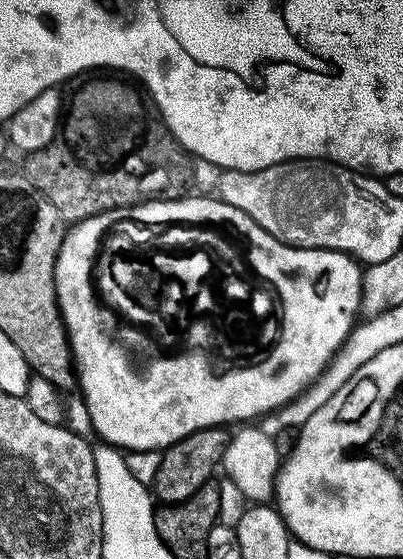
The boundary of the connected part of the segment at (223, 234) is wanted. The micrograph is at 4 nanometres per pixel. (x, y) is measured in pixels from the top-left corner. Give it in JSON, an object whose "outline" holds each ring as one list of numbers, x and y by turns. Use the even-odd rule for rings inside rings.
{"outline":[[186,196,186,197,183,197,183,198,176,198,176,199,175,199,175,200,171,200,171,201,170,201,170,202,166,202,166,201,163,201,163,202,159,202,159,203,155,203,155,202,144,202,144,203,142,203,142,204,141,204,141,206,140,206,140,208,130,208,130,209,128,209,128,210,110,210,110,211,109,211,109,213,107,213,107,214,97,214,97,215,96,215,96,216,95,216,95,217,94,217,94,218,88,218,88,219,87,219,87,220,83,220,83,221,82,221,82,222,78,222,78,223,76,223,76,224,73,224,73,225,70,225,70,226,69,226,69,227,68,227,68,230,67,230,67,233,66,233,66,235,65,235,65,238,64,238,64,239,63,239,63,240,62,240,62,246,61,246,61,250,60,250,60,251,59,251,59,252,58,252,58,256,57,256,57,262,56,262,56,263,55,263,55,264,54,264,54,282,55,282,55,286,54,286,54,292,55,292,55,294,56,294,56,303,57,303,57,304,58,304,58,305,59,305,59,314,60,314,60,317,61,317,61,318,62,318,62,319,63,319,63,326,64,326,64,329,65,329,65,330,66,330,66,331,67,331,67,338,68,338,68,334,69,334,69,338,70,338,70,340,71,340,71,341,73,341,73,342,74,342,74,344,75,344,75,345,77,345,77,347,75,347,75,348,74,348,74,350,73,350,73,358,74,358,74,359,73,359,73,358,72,358,72,361,73,361,73,362,74,362,74,363,75,363,75,370,76,370,76,373,77,373,77,374,78,374,78,375,79,375,79,386,80,386,80,382,81,382,81,390,82,390,82,392,83,392,83,393,85,393,85,406,86,406,86,408,87,408,87,409,89,409,89,422,90,422,90,424,91,424,91,425,93,425,93,430,94,430,94,432,95,432,95,433,97,433,97,434,98,434,98,436,99,436,99,437,101,437,101,438,98,438,98,439,100,439,100,441,101,441,101,442,102,442,102,443,105,443,105,444,108,444,108,445,111,445,111,446,115,446,115,447,118,447,118,448,120,448,120,449,121,449,121,450,122,450,122,451,125,451,125,452,130,452,130,451,129,451,129,450,137,450,137,451,133,451,133,452,161,452,161,449,163,449,163,448,164,448,164,446,173,446,173,445,175,445,175,444,176,444,176,442,177,442,177,445,178,445,178,444,181,444,181,443,184,443,184,441,185,441,185,439,186,439,186,438,189,438,189,437,191,437,191,435,192,435,192,434,198,434,198,432,199,432,199,431,200,431,200,430,207,430,207,429,210,429,210,428,221,428,221,427,224,427,224,426,225,426,225,425,226,425,226,424,229,424,229,423,225,423,225,422,241,422,241,421,243,421,243,420,244,420,244,418,254,418,254,420,257,420,257,419,260,419,260,418,261,418,261,417,262,417,262,416,264,416,264,415,266,415,266,414,268,414,268,413,270,413,270,412,276,412,276,411,278,411,278,410,280,410,280,409,282,409,282,408,285,408,285,407,288,407,288,406,289,406,289,405,290,405,290,403,292,403,292,402,293,402,293,401,294,401,294,399,296,399,296,398,297,398,297,397,298,397,298,395,300,395,300,394,301,394,301,393,302,393,302,391,304,391,304,390,305,390,305,389,306,389,306,387,308,387,308,386,309,386,309,385,310,385,310,384,312,384,312,383,314,383,314,382,316,382,316,381,317,381,317,379,318,379,318,378,320,378,320,377,321,377,321,375,322,375,322,373,323,373,323,371,324,371,324,370,325,370,325,368,326,368,326,367,327,367,327,366,328,366,328,365,329,365,329,363,330,363,330,362,332,362,332,361,333,361,333,359,334,359,334,355,335,355,335,354,337,354,337,352,338,352,338,351,339,351,339,350,341,350,341,348,342,348,342,347,343,347,343,346,344,346,344,345,345,345,345,343,346,343,346,341,347,341,347,339,348,339,348,337,349,337,349,335,350,335,350,333,351,333,351,331,352,331,352,330,353,330,353,329,354,329,354,326,353,326,353,317,355,317,355,316,356,316,356,317,358,317,358,314,359,314,359,311,360,311,360,308,361,308,361,282,362,282,362,279,363,279,363,270,362,270,362,267,361,267,361,266,360,266,360,265,358,265,358,263,357,263,357,262,356,262,356,261,354,261,354,259,352,259,352,258,350,258,350,257,349,257,349,255,348,255,348,254,339,254,339,253,337,253,337,251,336,251,336,250,322,250,322,249,319,249,319,250,303,250,303,249,300,249,300,248,298,248,298,247,296,247,296,246,288,246,288,245,287,245,287,244,283,244,283,243,282,243,282,242,280,242,280,241,279,241,279,240,275,240,275,236,271,236,271,235,270,235,270,234,268,234,268,233,267,233,267,232,266,232,266,230,264,230,264,229,263,229,263,228,259,228,259,224,255,224,255,220,251,220,251,216,247,216,247,215,246,215,246,214,244,214,244,213,243,213,243,212,239,212,239,211,238,211,238,210,236,210,236,209,235,209,235,208,231,208,231,207,230,207,230,206,228,206,228,204,227,204,227,203,225,203,225,202,222,202,222,201,221,201,221,199,220,199,220,197,217,197,217,196,212,196,212,197,213,197,213,198,193,198,193,197,194,197,194,196],[123,226,128,226,128,228,129,228,129,229,130,229,130,230,127,230,127,231,125,231,125,232,124,232,124,233,123,233,123,234,122,234,122,236,121,236,121,238,122,238,122,242,117,242,117,243,115,243,115,244,114,244,114,246,109,246,109,247,107,247,107,248,106,248,106,250,105,250,105,251,103,251,103,250,104,250,104,248,105,248,105,238,104,238,104,234,105,234,105,229,107,229,107,230,119,230,119,229,121,229,121,228,122,228,122,227,123,227],[92,278,101,278,101,283,99,283,99,284,98,284,98,286,97,286,97,294,98,294,98,296,99,296,99,297,101,297,101,298,102,298,102,300,103,300,103,301,105,301,105,302,110,302,110,304,111,304,111,305,113,305,113,306,114,306,114,308,115,308,115,309,117,309,117,310,118,310,118,312,119,312,119,313,121,313,121,314,122,314,122,316,123,316,123,317,125,317,125,318,126,318,126,320,127,320,127,321,129,321,129,322,133,322,133,326,134,326,134,328,135,328,135,329,137,329,137,330,138,330,138,334,137,334,137,338,138,338,138,340,139,340,139,341,141,341,141,342,145,342,145,341,147,341,147,340,148,340,148,338,149,338,149,334,148,334,148,330,149,330,149,326,161,326,161,325,163,325,163,324,164,324,164,322,165,322,165,310,164,310,164,308,163,308,163,307,161,307,161,305,165,305,165,306,173,306,173,307,171,307,171,308,170,308,170,310,169,310,169,314,170,314,170,316,171,316,171,317,173,317,173,318,177,318,177,317,179,317,179,316,180,316,180,314,181,314,181,310,180,310,180,308,179,308,179,307,177,307,177,306,193,306,193,305,197,305,197,306,205,306,205,346,181,346,181,347,179,347,179,348,178,348,178,350,177,350,177,354,176,354,176,352,175,352,175,351,173,351,173,350,169,350,169,351,167,351,167,352,166,352,166,354,165,354,165,355,163,355,163,356,162,356,162,358,160,358,160,356,159,356,159,355,157,355,157,354,156,354,156,352,155,352,155,351,153,351,153,350,137,350,137,351,135,351,135,352,134,352,134,354,133,354,133,358,134,358,134,360,135,360,135,361,137,361,137,366,132,366,132,364,131,364,131,363,129,363,129,358,128,358,128,356,127,356,127,355,125,355,125,350,124,350,124,348,123,348,123,347,121,347,121,346,116,346,116,344,115,344,115,343,113,343,113,342,108,342,108,340,107,340,107,339,105,339,105,338,104,338,104,336,103,336,103,335,101,335,101,326,100,326,100,322,101,322,101,310,100,310,100,308,99,308,99,307,97,307,97,302,96,302,96,300,95,300,95,299,93,299,93,288,92,288,92,286,93,286,93,282,92,282],[253,290,265,290,265,298,249,298,249,297,251,297,251,296,252,296,252,294,253,294],[148,294,153,294,153,302,154,302,154,304,155,304,155,305,157,305,157,307,155,307,155,308,154,308,154,310,152,310,152,308,151,308,151,307,149,307,149,306,145,306,145,297,147,297,147,296,148,296],[265,325,269,325,269,326,277,326,277,334,265,334,265,330,264,330,264,328,263,328,263,327,261,327,261,326,265,326]]}

